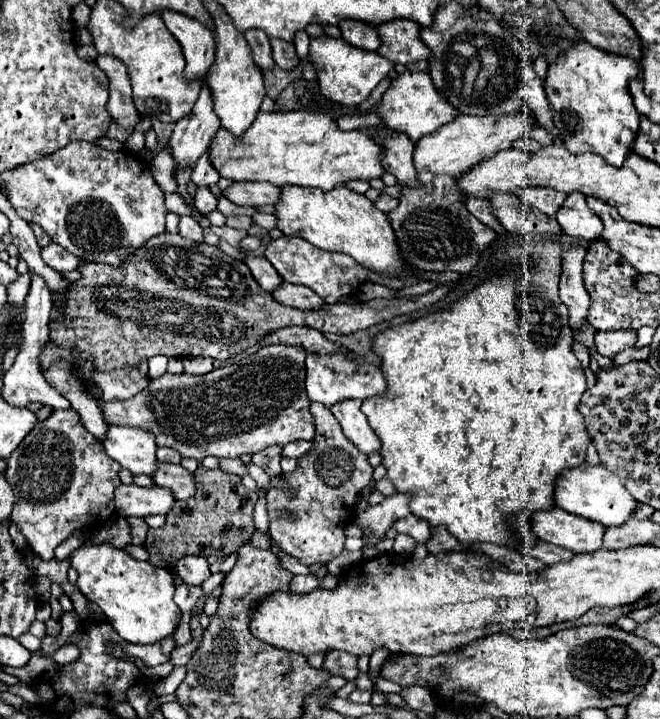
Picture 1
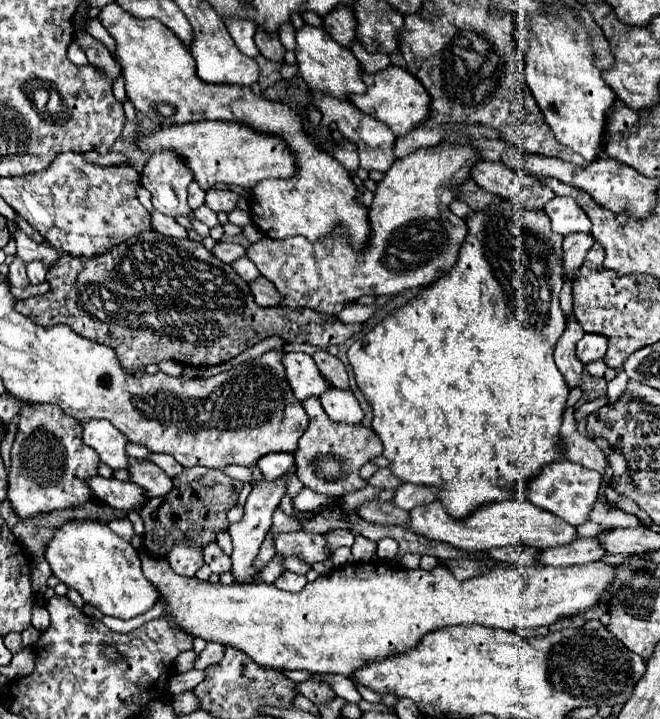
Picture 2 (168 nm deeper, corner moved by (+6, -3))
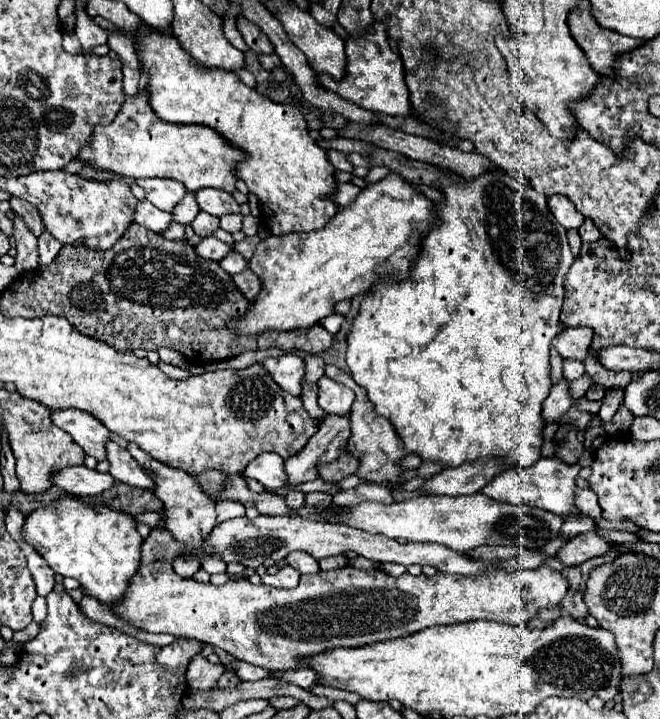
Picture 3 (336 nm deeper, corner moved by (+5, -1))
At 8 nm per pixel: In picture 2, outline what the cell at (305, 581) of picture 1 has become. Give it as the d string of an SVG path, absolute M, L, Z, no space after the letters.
M284 572L276 582L274 586L280 588L280 590L288 590L288 592L300 592L304 586L306 586L306 576L302 574L294 574L294 572Z

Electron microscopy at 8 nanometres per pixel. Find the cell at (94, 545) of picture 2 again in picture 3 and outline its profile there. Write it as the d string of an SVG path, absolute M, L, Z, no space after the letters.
M63 496L55 506L39 508L25 518L23 538L47 560L55 574L79 580L83 592L107 606L123 600L135 570L141 564L143 538L135 530L133 516L107 506L87 506Z

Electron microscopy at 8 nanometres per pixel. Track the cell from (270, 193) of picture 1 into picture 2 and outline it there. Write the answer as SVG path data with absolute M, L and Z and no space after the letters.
M206 190L206 206L212 208L214 212L230 212L234 210L236 202L240 200L238 194L230 192L230 190Z

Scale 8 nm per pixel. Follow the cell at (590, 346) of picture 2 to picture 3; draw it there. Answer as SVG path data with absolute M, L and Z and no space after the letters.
M579 326L579 328L567 328L559 332L553 346L563 358L585 360L589 356L591 340L593 340L593 330L587 326Z

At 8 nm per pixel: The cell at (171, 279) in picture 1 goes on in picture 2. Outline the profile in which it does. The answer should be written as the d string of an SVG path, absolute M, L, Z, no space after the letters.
M154 230L128 238L96 258L78 258L64 254L46 276L50 290L42 296L18 300L14 308L42 326L68 324L80 336L102 342L116 350L122 366L134 374L138 368L158 364L160 360L176 360L184 366L214 366L236 358L246 348L264 338L280 336L288 344L312 344L326 348L342 344L362 330L362 324L342 324L338 318L322 316L310 308L262 308L254 302L248 284L232 270L230 264L220 262L200 242L188 238L170 238Z

